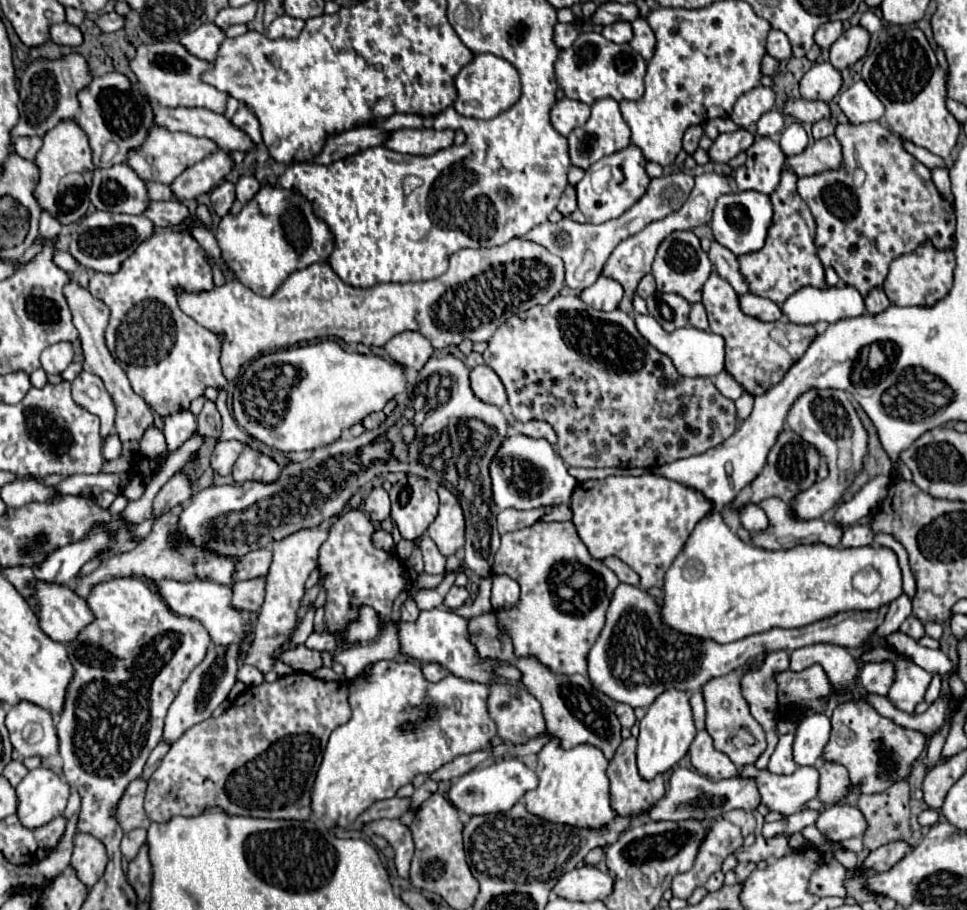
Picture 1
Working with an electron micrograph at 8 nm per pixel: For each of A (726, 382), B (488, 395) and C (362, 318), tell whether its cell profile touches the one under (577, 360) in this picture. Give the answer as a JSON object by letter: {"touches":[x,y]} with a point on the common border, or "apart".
{"A":{"touches":[720,391]},"B":{"touches":[500,380]},"C":{"touches":[523,311]}}

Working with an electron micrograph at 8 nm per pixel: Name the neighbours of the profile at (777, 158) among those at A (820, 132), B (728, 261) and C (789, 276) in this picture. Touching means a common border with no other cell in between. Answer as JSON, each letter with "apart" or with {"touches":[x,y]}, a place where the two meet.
{"A":"apart","B":"apart","C":{"touches":[779,180]}}

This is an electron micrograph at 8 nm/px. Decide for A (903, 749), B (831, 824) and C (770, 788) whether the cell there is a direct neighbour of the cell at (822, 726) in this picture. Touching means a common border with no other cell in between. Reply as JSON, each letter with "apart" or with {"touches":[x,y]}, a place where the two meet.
{"A":{"touches":[829,737]},"B":"apart","C":{"touches":[807,765]}}

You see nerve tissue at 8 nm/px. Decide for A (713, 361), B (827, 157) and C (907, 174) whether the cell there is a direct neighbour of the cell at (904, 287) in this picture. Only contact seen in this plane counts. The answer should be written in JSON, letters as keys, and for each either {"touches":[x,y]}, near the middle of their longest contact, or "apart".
{"A":"apart","B":"apart","C":{"touches":[909,253]}}

